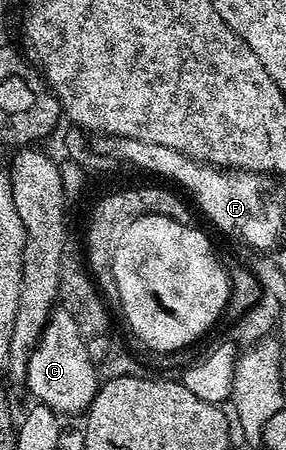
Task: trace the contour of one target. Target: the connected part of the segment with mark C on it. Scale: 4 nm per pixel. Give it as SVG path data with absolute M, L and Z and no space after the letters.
M54 309L45 331L37 341L37 347L31 352L24 383L40 405L54 410L59 416L84 415L93 403L99 385L98 371L87 352L87 344L83 344L79 324L75 324L75 316L71 316L69 310Z

